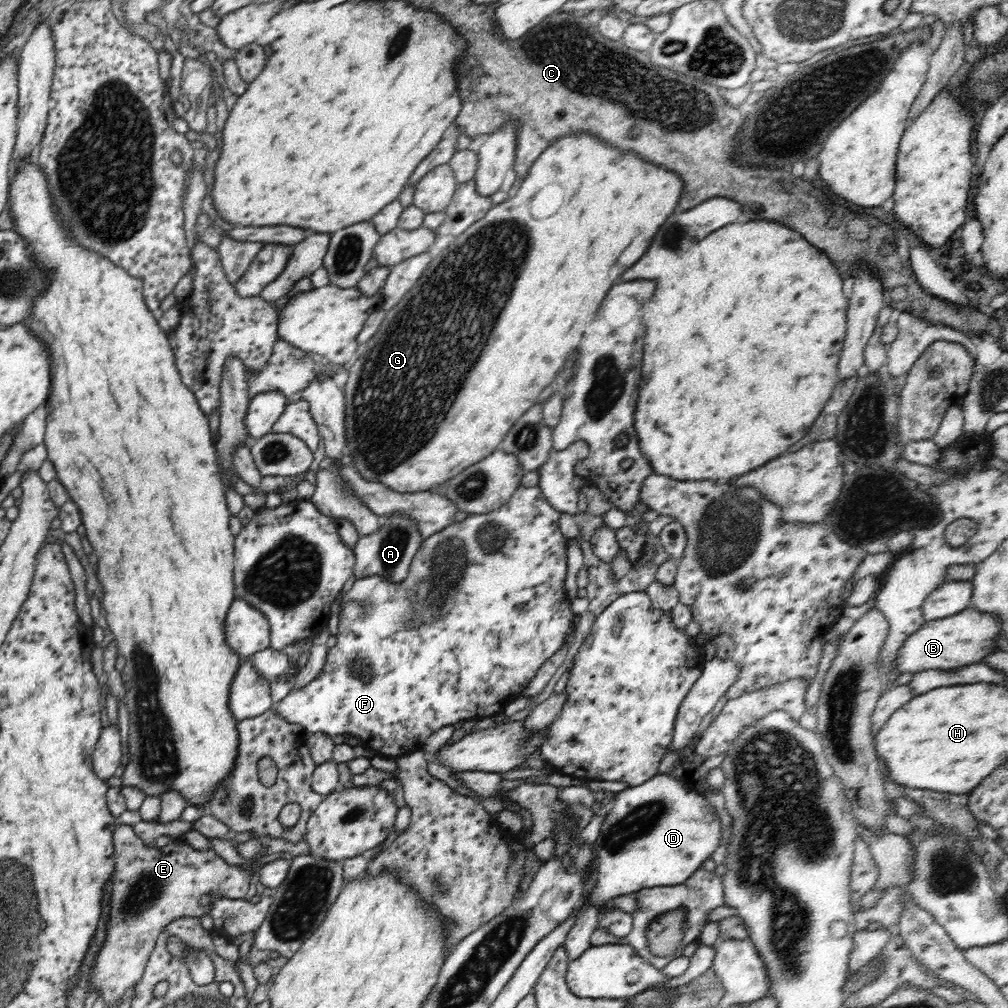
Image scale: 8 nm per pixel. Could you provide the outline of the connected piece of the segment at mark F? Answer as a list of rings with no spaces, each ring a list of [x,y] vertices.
[[[534,485],[533,487],[518,487],[512,496],[508,499],[507,504],[504,504],[498,510],[490,512],[488,514],[474,514],[468,515],[466,518],[459,522],[450,523],[446,528],[432,534],[432,536],[426,538],[422,541],[415,557],[412,559],[410,572],[408,578],[402,582],[402,584],[390,584],[386,582],[381,576],[368,576],[362,580],[354,581],[350,590],[343,595],[341,604],[339,606],[339,623],[338,623],[338,632],[335,635],[337,638],[336,645],[328,650],[328,654],[325,660],[325,665],[322,670],[318,673],[318,676],[304,688],[300,690],[294,690],[288,693],[284,698],[279,702],[272,704],[271,709],[272,713],[276,716],[280,716],[280,719],[286,721],[288,724],[299,725],[304,729],[305,732],[309,733],[326,733],[332,736],[336,734],[343,734],[348,736],[356,736],[360,741],[360,746],[364,746],[368,749],[377,751],[377,754],[384,757],[398,758],[403,757],[406,754],[410,754],[414,751],[422,749],[422,743],[435,731],[438,729],[456,724],[460,721],[479,721],[484,723],[489,717],[494,714],[504,712],[508,702],[516,699],[517,697],[522,696],[524,687],[531,681],[531,678],[535,675],[535,672],[539,669],[540,665],[543,665],[549,658],[552,658],[556,652],[562,650],[562,646],[568,642],[568,638],[577,631],[575,614],[572,613],[570,609],[570,603],[568,602],[568,597],[564,592],[564,575],[566,574],[566,542],[567,538],[560,531],[560,515],[558,511],[552,509],[548,502],[544,500],[541,490]]]

